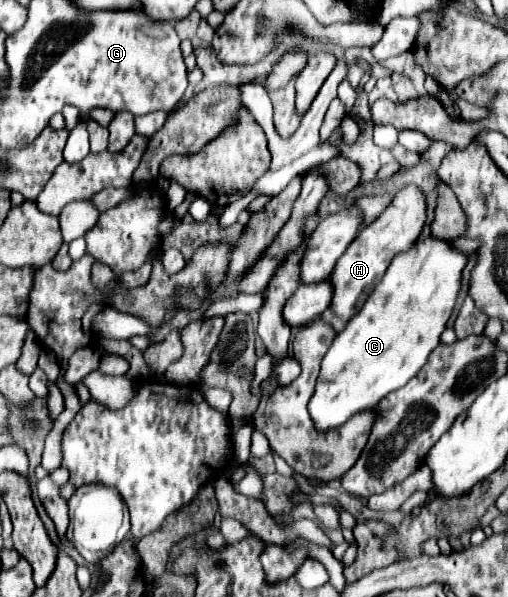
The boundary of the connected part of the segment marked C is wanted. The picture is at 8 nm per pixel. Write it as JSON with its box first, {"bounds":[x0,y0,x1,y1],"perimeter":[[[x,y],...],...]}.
{"bounds":[309,237,465,431],"perimeter":[[[427,237],[409,251],[395,255],[383,281],[365,301],[363,309],[337,333],[321,361],[309,415],[317,431],[341,427],[355,413],[375,407],[385,395],[407,385],[427,363],[457,301],[465,255],[451,249],[447,239]]]}

